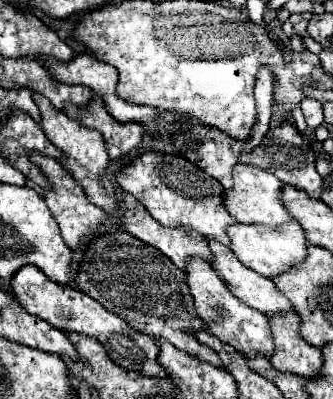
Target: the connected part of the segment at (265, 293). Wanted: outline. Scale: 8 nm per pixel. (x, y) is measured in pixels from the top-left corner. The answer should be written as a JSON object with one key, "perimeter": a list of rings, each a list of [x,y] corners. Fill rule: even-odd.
{"perimeter":[[[206,239],[210,253],[214,253],[214,259],[210,265],[214,271],[218,271],[218,277],[226,281],[228,289],[246,305],[258,309],[264,315],[292,309],[290,301],[274,287],[274,283],[256,271],[250,271],[242,263],[238,263],[238,257],[228,249],[222,247],[216,239]]]}

